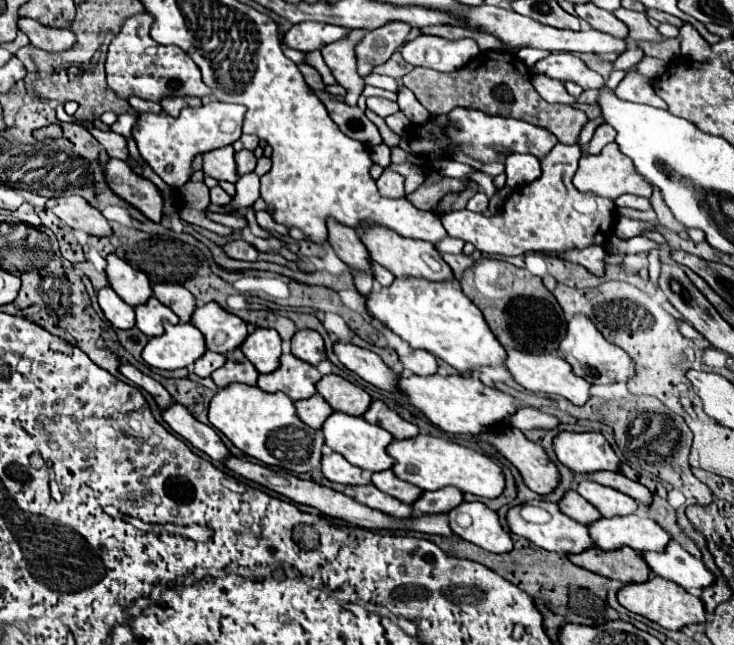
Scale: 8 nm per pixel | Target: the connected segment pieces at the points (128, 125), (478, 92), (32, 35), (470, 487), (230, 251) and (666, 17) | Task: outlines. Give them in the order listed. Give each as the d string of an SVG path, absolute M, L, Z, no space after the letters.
M121 114L117 118L117 122L111 126L111 130L117 134L123 134L125 138L133 138L133 124L135 122L137 122L137 118L133 114Z
M507 50L481 52L469 64L465 64L465 68L449 74L431 68L413 68L401 80L431 114L433 112L445 114L455 106L477 108L493 116L511 116L519 120L529 120L531 124L551 130L563 144L577 144L581 130L589 122L587 114L573 106L557 106L545 102L531 84L529 68L517 58L517 54Z
M31 18L19 20L19 30L23 30L31 44L45 52L65 52L75 42L75 34L69 28L49 28Z
M417 434L415 438L405 440L393 440L387 448L389 456L395 460L393 474L409 484L415 484L423 490L437 490L445 486L455 486L461 492L471 492L485 498L497 498L503 492L505 480L501 474L501 468L489 460L487 456L465 448L461 444L435 438L429 434Z
M236 240L223 246L225 252L231 258L244 261L255 261L256 249L244 240Z
M645 10L645 16L647 18L655 18L657 22L669 22L669 24L675 24L677 28L681 26L681 20L679 18L675 18L675 16L671 16L671 14L667 14L667 12L661 12L661 10Z

